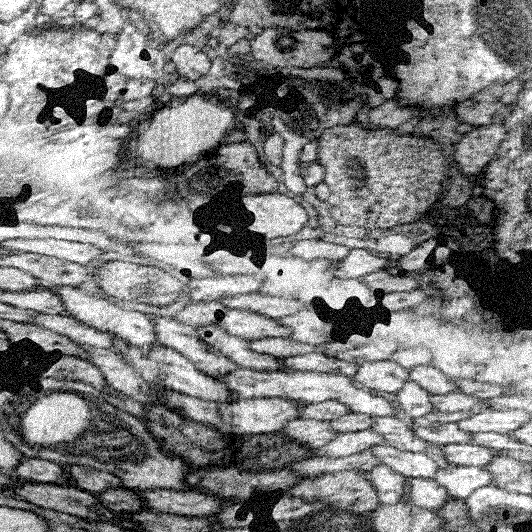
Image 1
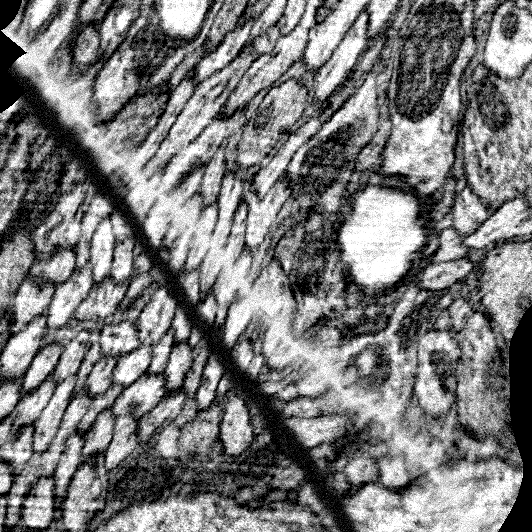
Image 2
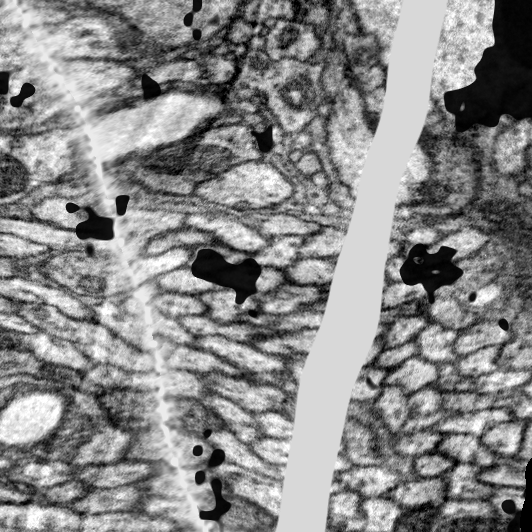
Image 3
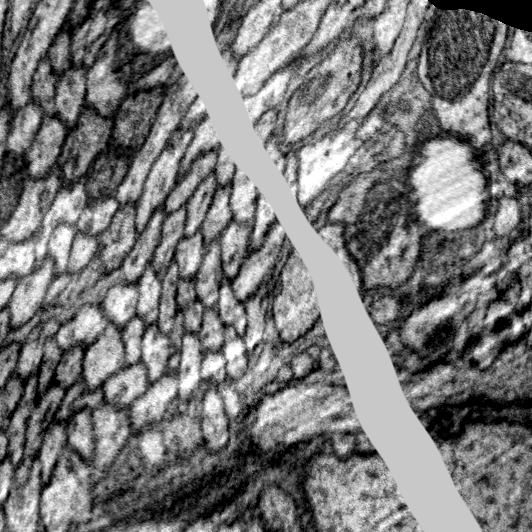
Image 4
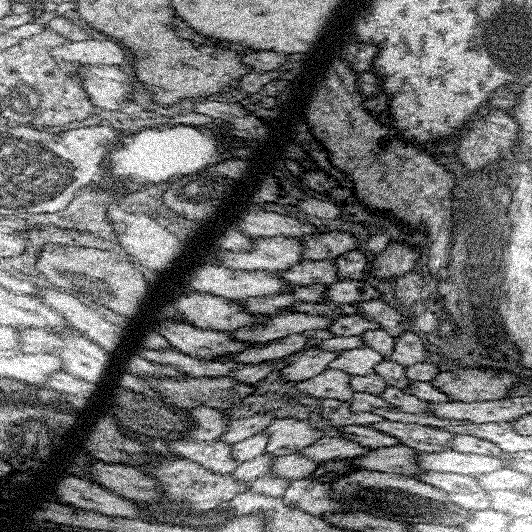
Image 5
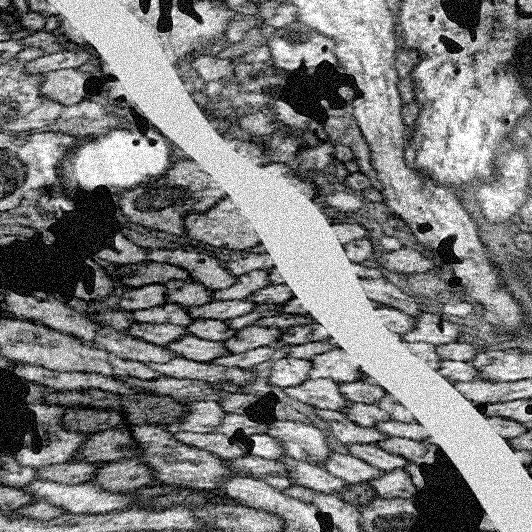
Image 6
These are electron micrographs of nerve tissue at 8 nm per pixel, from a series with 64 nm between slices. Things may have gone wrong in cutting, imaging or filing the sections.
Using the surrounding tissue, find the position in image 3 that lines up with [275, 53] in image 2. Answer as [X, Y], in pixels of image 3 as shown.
[51, 306]

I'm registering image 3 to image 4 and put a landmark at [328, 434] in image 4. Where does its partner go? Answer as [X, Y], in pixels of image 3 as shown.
[373, 119]

